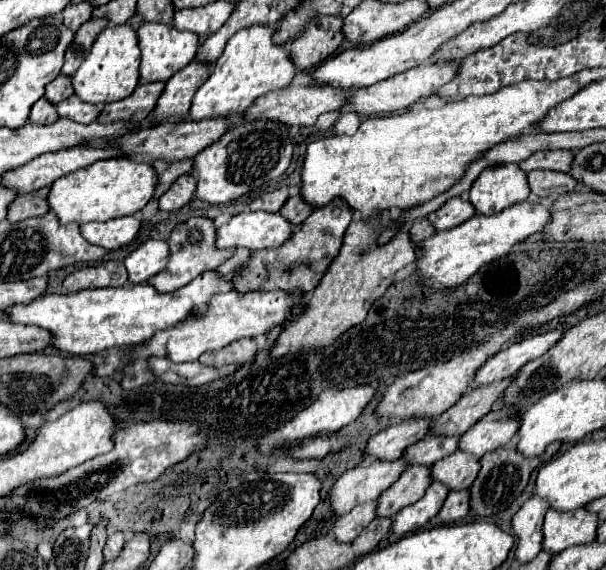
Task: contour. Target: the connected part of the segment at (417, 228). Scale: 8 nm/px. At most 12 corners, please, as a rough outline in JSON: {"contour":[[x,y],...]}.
{"contour":[[419,218],[411,224],[409,232],[413,242],[431,238],[437,230],[427,222]]}

